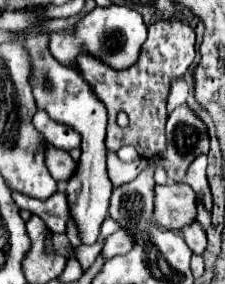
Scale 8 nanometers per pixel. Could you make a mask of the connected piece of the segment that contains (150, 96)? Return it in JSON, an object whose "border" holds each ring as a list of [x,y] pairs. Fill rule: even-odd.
{"border":[[[160,20],[158,24],[150,26],[148,38],[142,44],[140,60],[126,72],[114,72],[112,68],[106,68],[106,64],[100,64],[100,60],[94,60],[92,56],[82,56],[82,60],[78,60],[78,70],[84,82],[92,88],[92,92],[108,110],[106,148],[118,150],[124,144],[130,144],[142,158],[154,158],[158,156],[158,152],[162,152],[162,148],[166,148],[164,124],[166,98],[170,94],[170,78],[184,76],[184,72],[194,60],[194,42],[194,30],[188,24],[178,20]],[[120,110],[128,114],[130,122],[126,128],[116,126],[116,112]]]}

